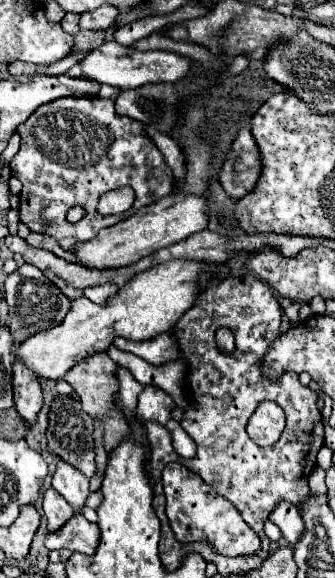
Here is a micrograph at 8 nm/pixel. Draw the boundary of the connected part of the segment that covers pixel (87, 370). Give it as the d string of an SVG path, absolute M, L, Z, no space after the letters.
M105 352L103 354L93 354L87 360L83 360L81 364L75 364L63 378L77 392L83 410L93 420L99 420L103 424L103 444L105 444L105 452L109 456L113 452L113 448L117 448L131 432L129 424L125 422L125 416L121 412L121 408L117 408L117 404L115 404L115 398L117 398L117 392L119 392L117 364L113 364L113 360L109 360L109 356Z

